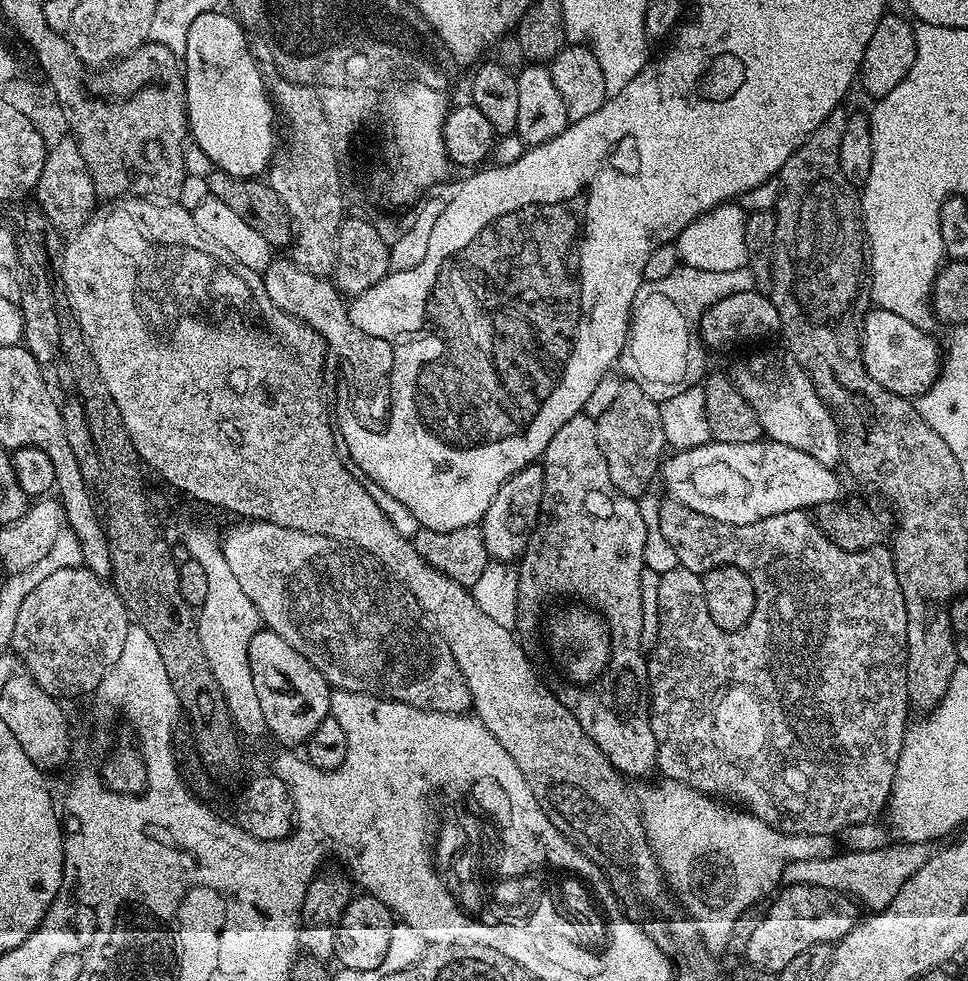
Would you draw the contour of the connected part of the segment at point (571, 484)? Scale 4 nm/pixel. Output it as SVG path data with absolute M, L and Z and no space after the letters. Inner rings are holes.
M583 414L570 418L570 422L566 422L566 426L562 426L562 430L558 430L558 434L554 434L554 438L550 438L550 446L546 446L542 457L542 465L544 468L544 493L541 498L540 516L537 518L536 526L526 545L522 559L519 561L518 569L520 575L520 584L517 587L517 616L516 623L518 632L521 637L530 636L535 646L541 646L541 631L538 627L544 625L544 615L550 609L561 609L565 606L565 600L576 600L598 602L604 612L608 614L612 628L616 632L616 648L620 648L620 644L636 644L636 632L643 634L643 614L640 609L646 601L644 588L640 583L646 577L646 569L644 566L644 551L646 550L646 522L642 522L642 510L639 503L635 499L627 497L626 494L619 493L615 489L613 482L610 480L610 473L607 469L606 458L604 457L604 449L601 448L598 438L596 437L596 422L591 416Z

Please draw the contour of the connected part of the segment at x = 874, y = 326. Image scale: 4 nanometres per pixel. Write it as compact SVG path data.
M873 307L864 316L861 329L861 348L867 373L879 385L894 394L915 398L921 396L940 377L942 367L942 348L925 329L906 322L893 311Z

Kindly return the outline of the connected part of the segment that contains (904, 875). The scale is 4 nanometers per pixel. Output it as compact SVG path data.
M898 842L891 846L885 846L878 850L870 850L869 852L853 852L851 850L837 851L834 856L826 858L810 858L809 860L799 860L798 862L790 862L786 866L786 870L782 870L780 875L780 884L784 886L812 886L825 887L826 890L844 893L847 897L855 898L863 907L872 908L873 913L883 912L888 907L888 903L898 894L898 890L902 890L902 886L907 880L913 879L918 874L918 870L922 870L922 866L928 863L930 859L930 850L928 844L906 844Z

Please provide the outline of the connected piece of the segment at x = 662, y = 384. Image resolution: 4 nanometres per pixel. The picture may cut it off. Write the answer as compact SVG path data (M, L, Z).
M667 278L641 283L632 306L628 336L618 359L619 371L628 380L636 382L649 399L657 402L674 398L674 394L682 394L682 390L695 388L702 380L701 349L694 339L693 317L673 303L666 292L676 292L676 284Z

